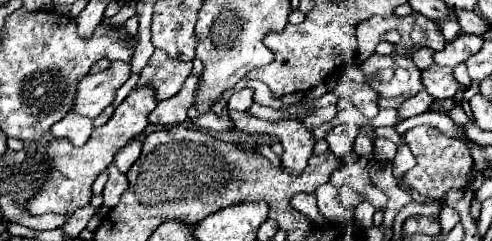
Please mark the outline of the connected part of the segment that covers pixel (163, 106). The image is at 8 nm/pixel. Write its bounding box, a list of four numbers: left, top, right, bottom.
[150,75,198,127]

